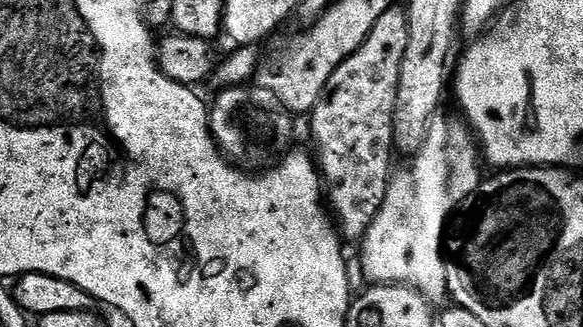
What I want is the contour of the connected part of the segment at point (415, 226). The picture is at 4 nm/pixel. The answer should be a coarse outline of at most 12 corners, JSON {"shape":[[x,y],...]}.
{"shape":[[433,115],[362,238],[371,286],[448,301],[445,231],[479,188],[462,117]]}

